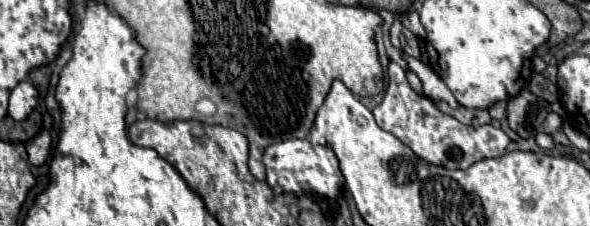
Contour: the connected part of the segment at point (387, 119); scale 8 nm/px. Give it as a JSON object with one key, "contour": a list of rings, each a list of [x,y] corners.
{"contour":[[[390,62],[388,78],[390,78],[388,90],[382,102],[372,110],[372,114],[382,130],[394,134],[398,140],[410,146],[416,156],[434,166],[444,166],[444,168],[468,168],[478,160],[504,156],[510,138],[500,128],[494,128],[490,124],[466,126],[456,118],[452,118],[450,114],[442,114],[430,98],[420,96],[412,90],[412,86],[406,80],[404,68],[400,68],[396,62]]]}

